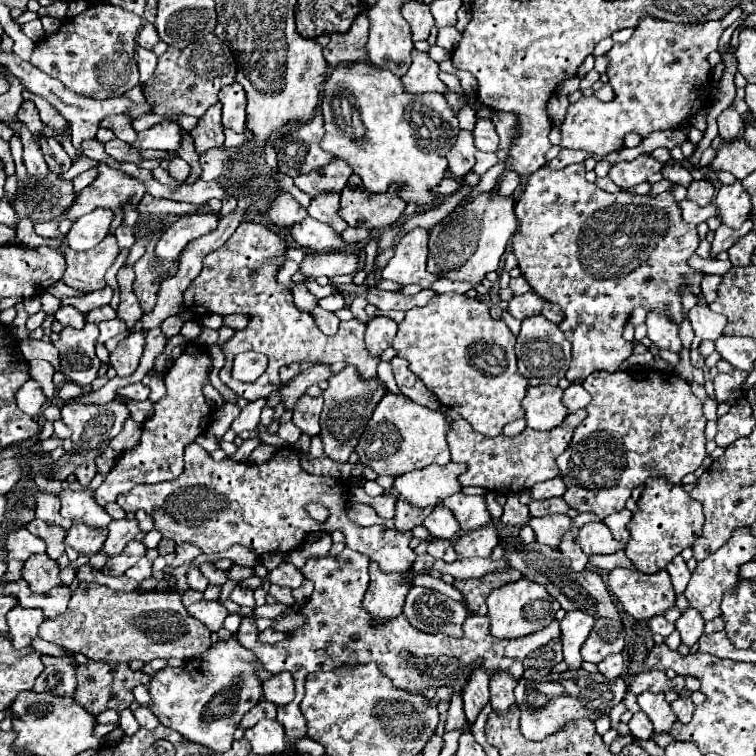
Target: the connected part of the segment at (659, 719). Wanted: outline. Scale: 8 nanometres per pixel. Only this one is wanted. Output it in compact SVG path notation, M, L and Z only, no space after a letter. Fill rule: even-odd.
M646 691L638 697L638 705L650 717L650 721L654 725L654 733L670 731L670 725L674 725L676 715L674 715L672 707L666 703L664 693L648 693Z

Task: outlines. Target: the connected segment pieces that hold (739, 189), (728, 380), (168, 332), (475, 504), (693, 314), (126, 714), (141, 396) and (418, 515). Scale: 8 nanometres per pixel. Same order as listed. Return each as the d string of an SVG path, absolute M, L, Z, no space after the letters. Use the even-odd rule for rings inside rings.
M736 181L732 185L722 185L716 193L714 203L718 207L722 223L728 225L730 229L740 229L752 209L750 197L746 195L740 181Z
M732 371L732 373L718 373L714 379L714 389L716 389L716 399L718 401L736 401L740 397L740 385L744 383L748 373L744 371Z
M176 315L174 317L168 317L164 323L162 323L162 333L164 333L164 337L166 339L170 339L170 337L174 337L174 335L178 335L178 331L180 331L180 327L182 327L182 319L178 319Z
M454 493L446 499L442 499L438 505L448 507L454 513L462 531L472 531L472 529L484 527L492 519L488 509L486 509L482 495L470 497L470 495L464 495L464 493Z
M692 307L688 311L688 319L692 323L696 337L710 339L710 341L716 341L726 325L726 317L712 313L708 307Z
M130 709L120 711L120 721L118 721L118 727L124 731L124 735L126 735L126 737L134 735L134 733L140 729L140 725L138 725L138 721L134 719L134 715L132 715L132 711L130 711Z
M132 383L132 385L126 385L126 387L118 389L118 395L124 395L124 397L134 399L134 401L148 399L148 393L150 393L150 389L144 383Z
M398 501L396 503L396 515L394 515L394 527L396 527L396 531L412 531L416 525L420 525L428 517L428 513L432 509L434 507L418 509L418 507L412 507L406 501Z

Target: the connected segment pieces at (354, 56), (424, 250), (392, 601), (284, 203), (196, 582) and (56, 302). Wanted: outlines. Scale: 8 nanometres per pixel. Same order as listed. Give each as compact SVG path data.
M360 13L348 33L330 35L330 43L324 47L324 57L334 69L338 65L352 65L366 61L366 41L368 41L368 17Z
M414 229L406 233L400 243L394 247L394 257L382 269L382 279L390 279L398 285L416 283L422 289L428 289L436 277L426 271L428 257L428 231Z
M374 561L370 563L370 585L364 595L362 609L372 615L372 621L376 625L382 625L402 613L404 597L410 589L406 577L412 577L412 573L382 573Z
M282 193L280 197L274 199L272 207L268 209L268 215L278 229L288 229L290 225L296 225L298 221L302 221L308 213L304 207L300 207L294 201L294 197L290 193Z
M190 567L190 571L188 571L188 587L190 589L196 589L196 591L204 591L206 587L208 587L208 579L200 573L200 569L198 567Z
M46 292L41 296L42 310L46 314L54 314L60 308L61 302L59 299Z

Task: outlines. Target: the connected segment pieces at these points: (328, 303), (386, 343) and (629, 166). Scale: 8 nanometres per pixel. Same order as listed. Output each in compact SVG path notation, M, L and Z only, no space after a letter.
M340 294L330 295L319 299L318 305L327 311L336 312L345 307L345 300Z
M376 317L376 319L368 321L368 325L366 325L366 349L374 357L380 357L382 351L386 351L392 345L396 331L398 331L398 323L388 319L388 317Z
M640 155L634 161L612 165L608 177L620 189L632 189L632 187L644 183L652 173L658 173L660 169L662 169L662 163L658 163L652 155Z

